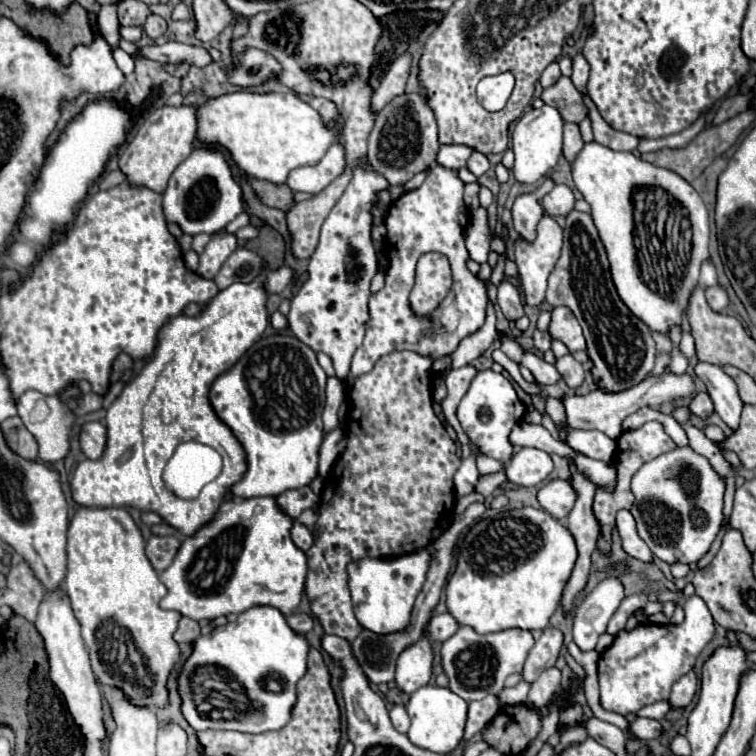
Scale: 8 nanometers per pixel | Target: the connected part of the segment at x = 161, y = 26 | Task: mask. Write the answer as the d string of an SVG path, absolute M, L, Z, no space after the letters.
M150 14L148 20L146 20L146 24L144 24L144 30L146 30L146 34L148 34L152 40L164 36L164 34L166 34L166 28L168 28L166 20L164 20L162 16L158 16L158 14Z

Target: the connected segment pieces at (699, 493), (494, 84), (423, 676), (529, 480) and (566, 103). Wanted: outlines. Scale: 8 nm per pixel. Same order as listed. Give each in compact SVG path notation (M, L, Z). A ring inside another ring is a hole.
M676 448L646 462L632 478L632 492L636 502L630 512L638 522L640 538L656 558L666 564L692 564L708 552L722 524L724 480L704 456L692 448Z
M504 72L504 74L492 76L492 78L480 80L476 94L478 94L480 104L486 110L496 112L496 110L504 108L508 96L512 94L512 88L514 88L514 76L510 72Z
M422 634L422 638L414 646L400 654L394 680L402 692L412 694L414 690L426 686L430 682L430 676L432 676L432 650L430 642Z
M520 448L506 466L506 478L518 486L538 486L552 472L552 458L538 448Z
M562 76L554 86L546 88L540 98L542 98L544 104L554 106L562 114L564 122L580 124L586 118L586 114L588 114L580 92L572 84L572 80L566 78L566 76Z

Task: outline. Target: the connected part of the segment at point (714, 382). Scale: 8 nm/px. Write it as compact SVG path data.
M698 362L694 366L694 372L706 384L708 394L714 400L716 414L728 424L728 428L734 430L738 426L740 412L744 406L738 396L738 388L736 388L734 380L728 374L724 374L720 366L714 366L714 364Z

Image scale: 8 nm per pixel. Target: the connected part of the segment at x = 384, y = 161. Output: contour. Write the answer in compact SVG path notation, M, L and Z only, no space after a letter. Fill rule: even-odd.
M402 94L376 114L376 124L368 138L368 162L390 186L404 186L414 174L434 164L438 146L436 118L426 100L418 94Z

